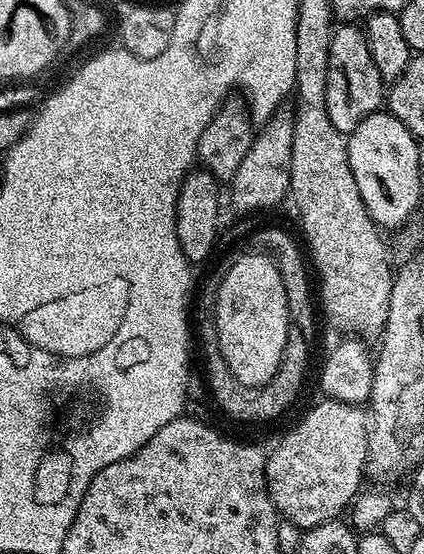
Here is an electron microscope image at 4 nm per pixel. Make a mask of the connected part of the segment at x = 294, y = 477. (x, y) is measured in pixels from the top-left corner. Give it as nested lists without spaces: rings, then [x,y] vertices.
[[[322,399],[319,405],[312,406],[303,415],[302,421],[296,422],[279,439],[278,446],[269,450],[266,458],[266,486],[279,518],[282,521],[291,521],[303,531],[325,521],[341,518],[363,488],[362,473],[364,477],[367,472],[369,438],[368,413],[365,408],[329,399]]]

